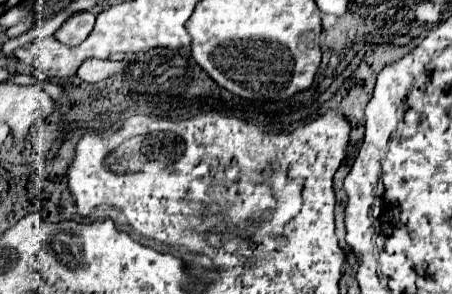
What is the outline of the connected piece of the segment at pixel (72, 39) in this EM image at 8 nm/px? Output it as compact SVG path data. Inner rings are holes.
M77 12L75 16L71 16L69 20L63 22L63 26L55 32L55 38L63 44L79 46L93 30L93 24L95 24L93 12Z

